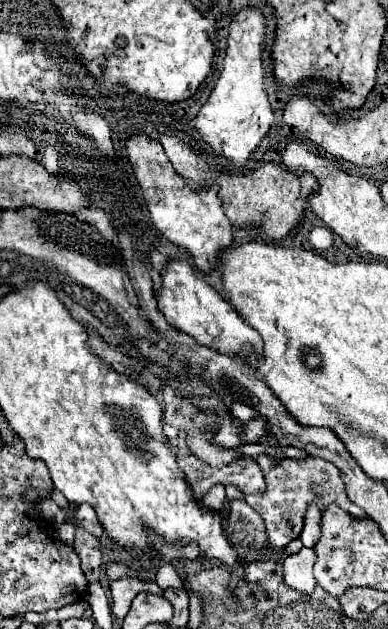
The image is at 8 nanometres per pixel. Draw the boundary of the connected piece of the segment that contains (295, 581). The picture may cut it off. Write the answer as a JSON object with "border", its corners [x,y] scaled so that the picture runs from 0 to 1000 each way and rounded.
{"border":[[[781,870],[771,879],[735,886],[735,927],[776,943],[807,943],[817,924],[807,917],[807,895],[812,895],[817,882],[807,873]]]}

